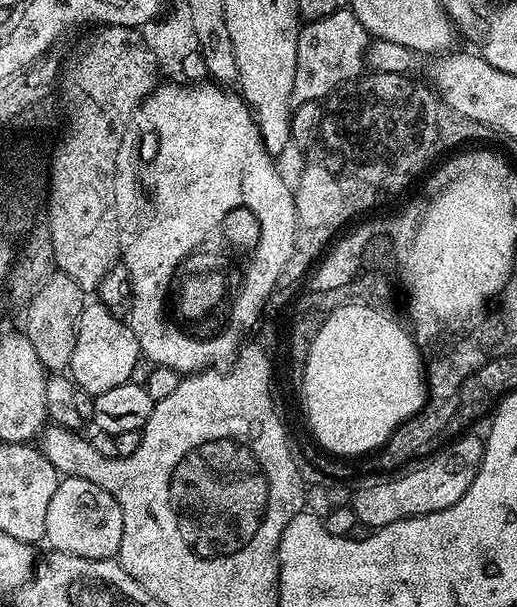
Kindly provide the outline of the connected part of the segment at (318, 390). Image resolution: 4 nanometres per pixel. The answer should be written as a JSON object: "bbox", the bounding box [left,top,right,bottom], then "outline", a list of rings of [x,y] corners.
{"bbox":[305,307,426,457],"outline":[[[347,307],[337,311],[320,332],[309,360],[305,392],[315,428],[312,439],[320,447],[324,446],[325,452],[336,457],[375,452],[387,443],[396,427],[424,408],[426,372],[421,353],[416,343],[410,341],[407,330],[401,324],[400,327],[383,310],[375,312],[364,307]]]}

